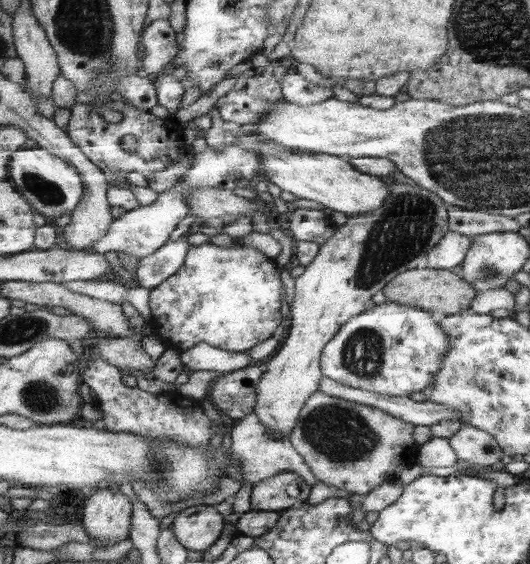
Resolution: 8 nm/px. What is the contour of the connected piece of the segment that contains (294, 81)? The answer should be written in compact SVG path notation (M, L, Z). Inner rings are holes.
M294 66L290 69L292 70L287 71L281 82L282 94L287 102L305 107L327 102L334 97L333 89L315 85L313 81L299 75Z

